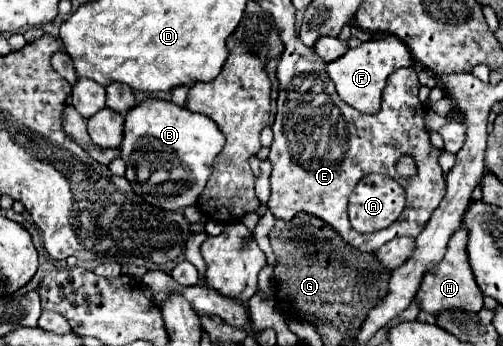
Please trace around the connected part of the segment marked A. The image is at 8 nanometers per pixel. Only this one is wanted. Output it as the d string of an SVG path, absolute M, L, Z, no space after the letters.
M371 174L355 186L349 198L351 226L357 232L375 232L375 230L387 228L399 218L399 214L403 212L403 206L405 206L405 190L391 178L385 178L381 174Z

